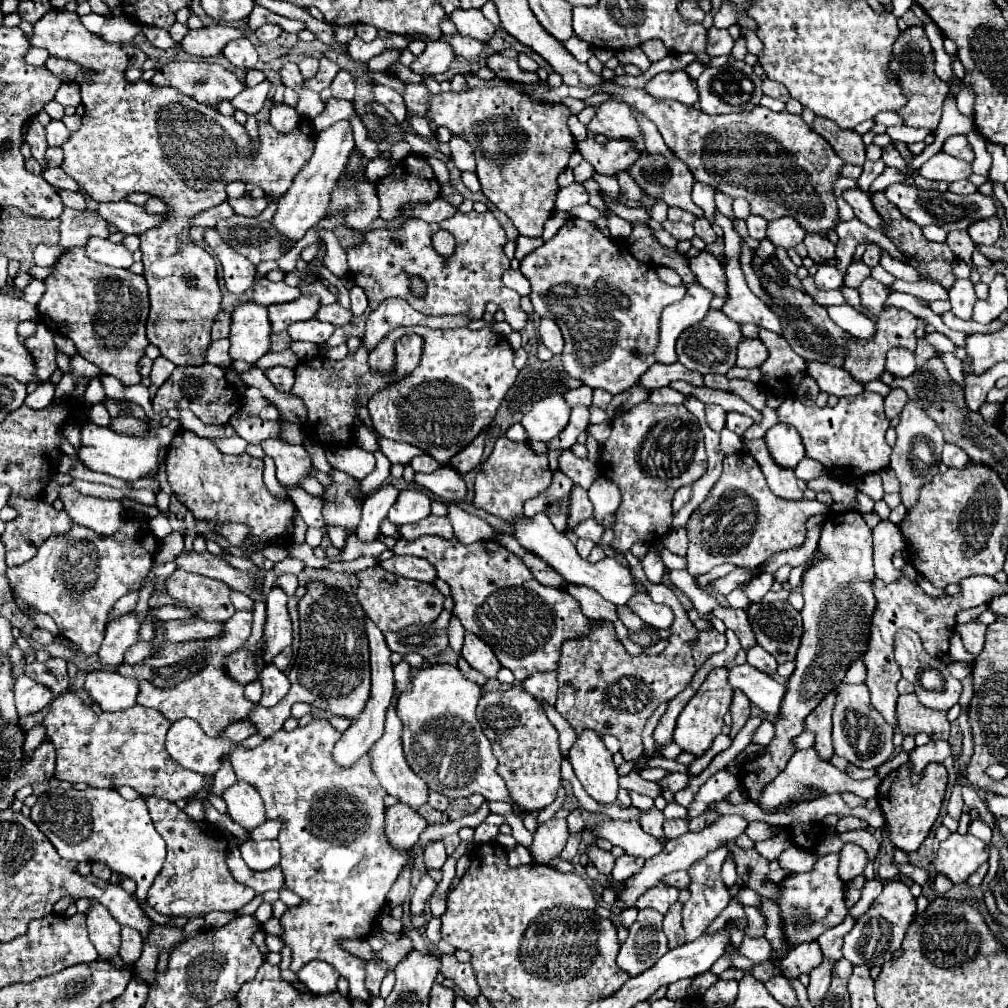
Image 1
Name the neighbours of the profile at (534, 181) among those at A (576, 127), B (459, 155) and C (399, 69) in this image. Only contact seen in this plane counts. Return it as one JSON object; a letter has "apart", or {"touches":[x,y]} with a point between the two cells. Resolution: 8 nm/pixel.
{"A":{"touches":[570,130]},"B":{"touches":[469,146]},"C":{"touches":[414,83]}}

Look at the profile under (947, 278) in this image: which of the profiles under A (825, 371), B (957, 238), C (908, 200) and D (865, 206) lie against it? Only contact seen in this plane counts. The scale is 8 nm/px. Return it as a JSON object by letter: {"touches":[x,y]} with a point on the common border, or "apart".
{"A":"apart","B":{"touches":[950,249]},"C":{"touches":[900,210]},"D":{"touches":[877,212]}}

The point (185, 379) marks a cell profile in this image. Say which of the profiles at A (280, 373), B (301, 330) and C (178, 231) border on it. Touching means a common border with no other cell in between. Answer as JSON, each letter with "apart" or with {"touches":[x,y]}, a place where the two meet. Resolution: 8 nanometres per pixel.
{"A":"apart","B":"apart","C":{"touches":[190,364]}}

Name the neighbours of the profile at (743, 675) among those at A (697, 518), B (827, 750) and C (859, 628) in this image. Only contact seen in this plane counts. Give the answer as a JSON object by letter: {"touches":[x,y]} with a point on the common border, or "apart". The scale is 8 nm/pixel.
{"A":"apart","B":"apart","C":{"touches":[783,701]}}

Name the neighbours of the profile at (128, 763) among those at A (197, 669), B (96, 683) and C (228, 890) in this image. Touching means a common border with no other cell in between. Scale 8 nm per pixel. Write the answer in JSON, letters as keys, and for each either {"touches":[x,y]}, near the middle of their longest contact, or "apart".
{"A":{"touches":[157,710]},"B":{"touches":[119,709]},"C":{"touches":[161,797]}}

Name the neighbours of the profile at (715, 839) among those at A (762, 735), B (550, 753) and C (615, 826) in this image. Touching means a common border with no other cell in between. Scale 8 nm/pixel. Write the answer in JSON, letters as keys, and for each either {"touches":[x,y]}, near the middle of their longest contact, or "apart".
{"A":"apart","B":"apart","C":{"touches":[658,853]}}

